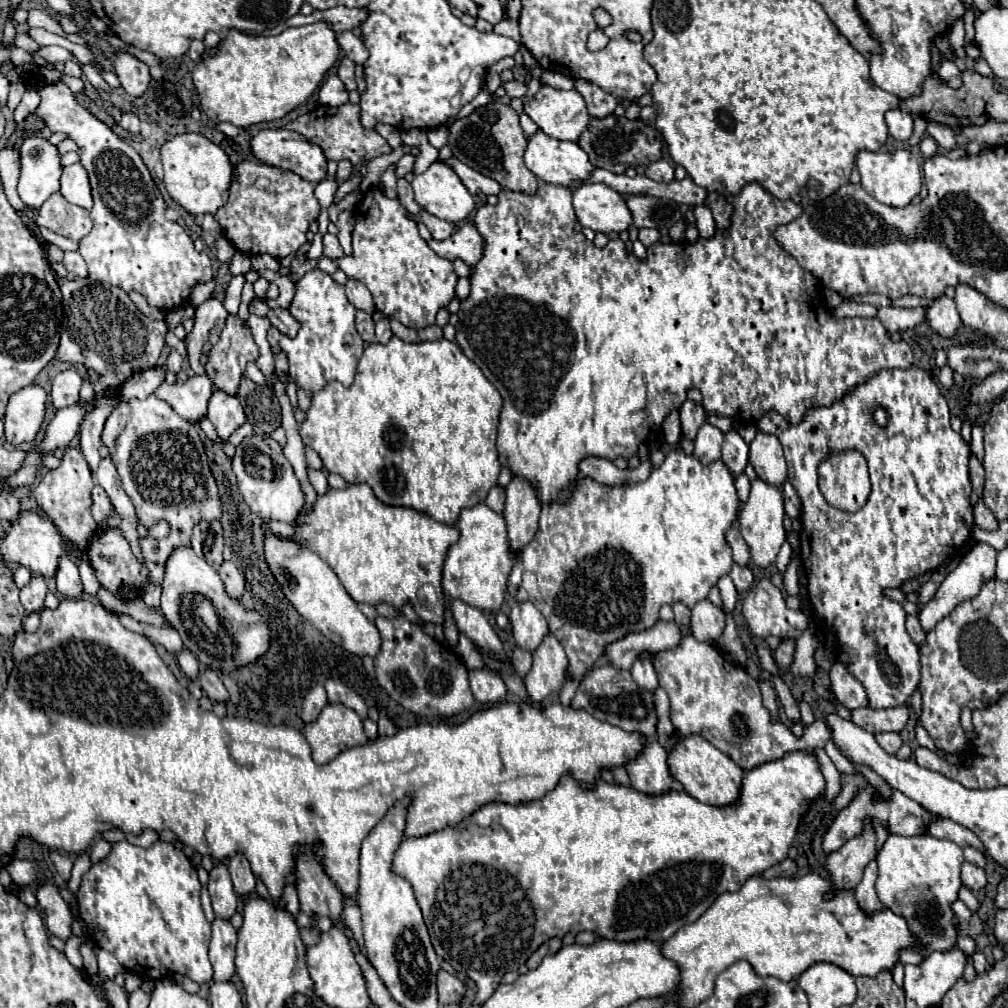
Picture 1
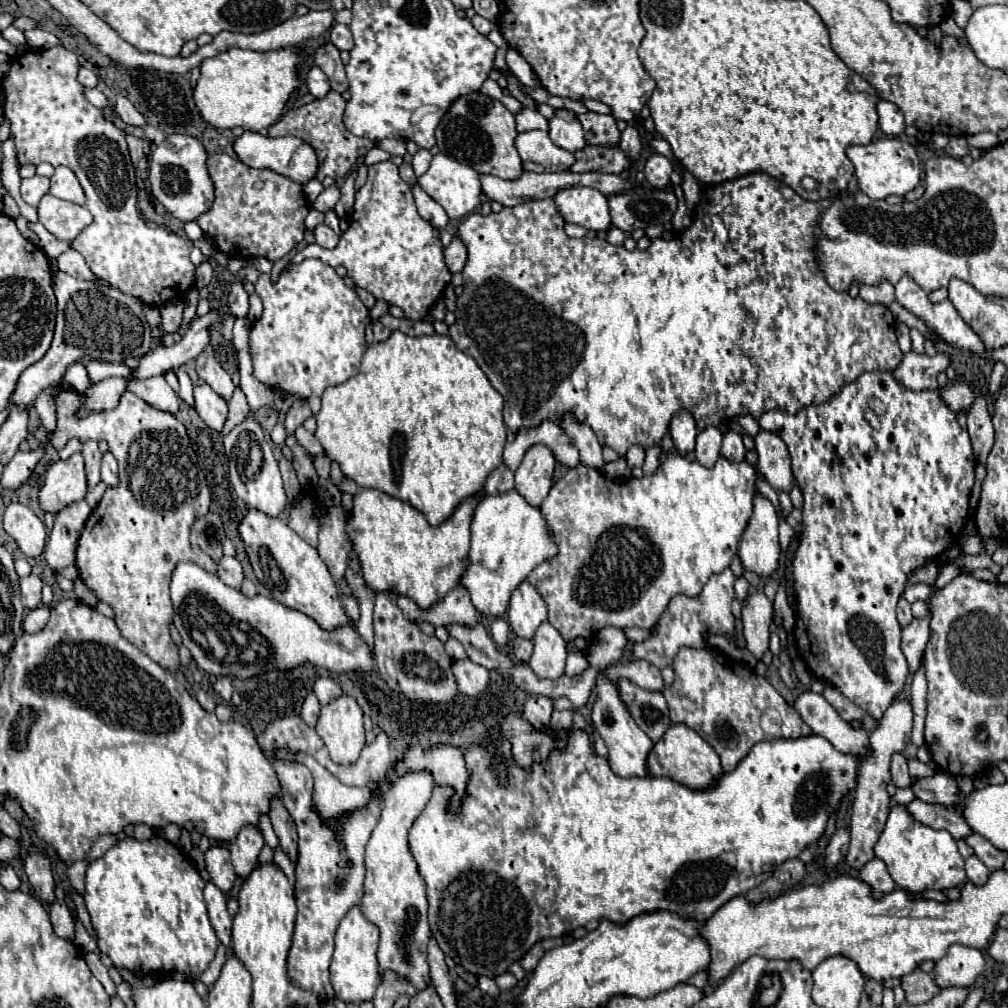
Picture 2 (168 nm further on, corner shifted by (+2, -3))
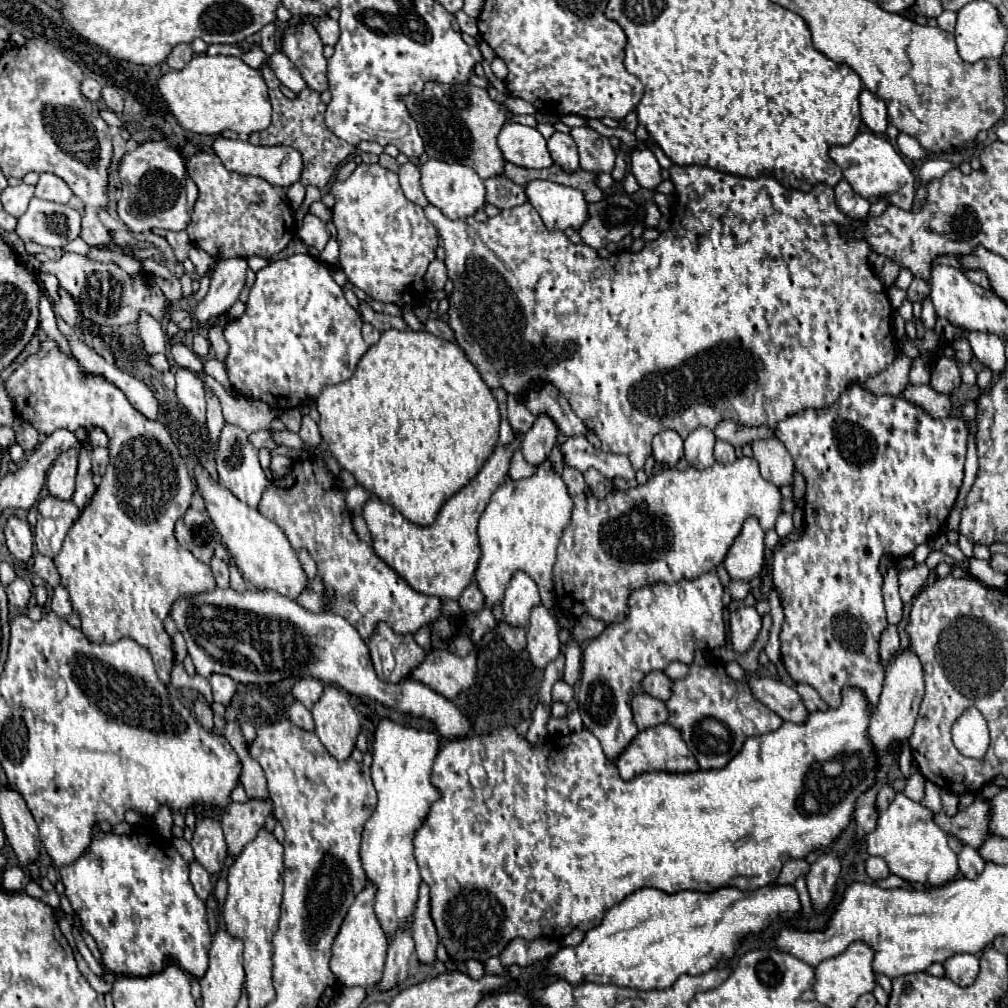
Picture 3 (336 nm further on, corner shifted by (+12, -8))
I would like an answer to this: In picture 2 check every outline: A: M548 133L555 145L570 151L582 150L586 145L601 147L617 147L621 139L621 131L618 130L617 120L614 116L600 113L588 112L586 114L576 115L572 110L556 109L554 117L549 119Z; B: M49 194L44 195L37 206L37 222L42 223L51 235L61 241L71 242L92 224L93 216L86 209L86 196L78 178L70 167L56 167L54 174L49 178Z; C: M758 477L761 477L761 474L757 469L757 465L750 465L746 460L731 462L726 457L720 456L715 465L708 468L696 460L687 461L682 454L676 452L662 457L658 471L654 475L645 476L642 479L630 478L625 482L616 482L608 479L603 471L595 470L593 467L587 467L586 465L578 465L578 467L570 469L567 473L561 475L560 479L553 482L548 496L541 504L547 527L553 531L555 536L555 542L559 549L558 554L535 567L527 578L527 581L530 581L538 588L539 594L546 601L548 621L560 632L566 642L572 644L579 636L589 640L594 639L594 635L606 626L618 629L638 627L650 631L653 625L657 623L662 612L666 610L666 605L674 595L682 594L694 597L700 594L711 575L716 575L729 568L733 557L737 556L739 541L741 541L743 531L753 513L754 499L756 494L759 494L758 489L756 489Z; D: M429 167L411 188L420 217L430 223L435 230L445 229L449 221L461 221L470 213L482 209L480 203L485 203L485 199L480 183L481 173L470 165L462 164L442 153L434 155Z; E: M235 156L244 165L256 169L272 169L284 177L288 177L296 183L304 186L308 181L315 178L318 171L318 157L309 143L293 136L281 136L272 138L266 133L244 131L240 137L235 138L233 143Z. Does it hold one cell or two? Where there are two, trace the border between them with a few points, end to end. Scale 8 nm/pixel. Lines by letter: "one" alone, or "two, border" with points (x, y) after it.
A: two, border (576, 115), (575, 118), (581, 126), (587, 144)
B: two, border (49, 194), (67, 200), (84, 206)
C: one
D: two, border (417, 181), (443, 208), (450, 220)
E: one

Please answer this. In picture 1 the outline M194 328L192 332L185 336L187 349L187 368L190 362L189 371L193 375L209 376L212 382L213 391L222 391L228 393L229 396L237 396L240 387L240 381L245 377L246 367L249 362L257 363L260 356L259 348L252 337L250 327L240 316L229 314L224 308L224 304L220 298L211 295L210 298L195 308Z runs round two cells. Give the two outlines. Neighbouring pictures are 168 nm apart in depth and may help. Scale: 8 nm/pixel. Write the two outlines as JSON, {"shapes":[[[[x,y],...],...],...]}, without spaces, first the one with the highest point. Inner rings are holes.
{"shapes":[[[[211,295],[210,298],[197,306],[195,308],[195,317],[194,317],[194,328],[192,332],[185,336],[186,339],[186,349],[187,349],[187,359],[186,364],[187,368],[190,362],[190,368],[192,371],[189,371],[193,375],[205,375],[205,365],[207,362],[208,354],[211,352],[211,348],[216,341],[219,340],[220,332],[224,329],[226,317],[229,316],[224,304],[220,298]]],[[[229,314],[226,317],[224,329],[220,332],[219,340],[216,341],[208,354],[205,365],[205,376],[209,376],[213,391],[222,391],[229,396],[237,396],[240,381],[245,377],[246,367],[249,362],[257,363],[260,356],[259,348],[252,337],[250,327],[240,316]]]]}

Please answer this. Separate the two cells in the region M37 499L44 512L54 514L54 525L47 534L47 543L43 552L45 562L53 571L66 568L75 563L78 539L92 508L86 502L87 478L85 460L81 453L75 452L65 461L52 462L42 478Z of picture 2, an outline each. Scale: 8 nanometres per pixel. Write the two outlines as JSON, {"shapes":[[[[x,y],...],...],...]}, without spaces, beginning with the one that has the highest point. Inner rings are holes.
{"shapes":[[[[75,452],[65,461],[52,462],[45,470],[39,490],[37,499],[42,510],[52,514],[84,499],[87,478],[82,454]]],[[[86,499],[71,503],[54,514],[54,525],[47,534],[43,552],[45,562],[53,571],[75,563],[78,539],[92,508]]]]}

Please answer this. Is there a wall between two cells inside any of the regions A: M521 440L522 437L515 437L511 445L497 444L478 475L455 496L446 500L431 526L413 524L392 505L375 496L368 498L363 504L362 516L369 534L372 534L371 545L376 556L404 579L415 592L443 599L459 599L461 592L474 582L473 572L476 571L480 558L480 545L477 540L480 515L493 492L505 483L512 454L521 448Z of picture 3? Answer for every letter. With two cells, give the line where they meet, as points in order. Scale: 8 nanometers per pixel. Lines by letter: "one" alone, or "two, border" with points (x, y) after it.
A: one

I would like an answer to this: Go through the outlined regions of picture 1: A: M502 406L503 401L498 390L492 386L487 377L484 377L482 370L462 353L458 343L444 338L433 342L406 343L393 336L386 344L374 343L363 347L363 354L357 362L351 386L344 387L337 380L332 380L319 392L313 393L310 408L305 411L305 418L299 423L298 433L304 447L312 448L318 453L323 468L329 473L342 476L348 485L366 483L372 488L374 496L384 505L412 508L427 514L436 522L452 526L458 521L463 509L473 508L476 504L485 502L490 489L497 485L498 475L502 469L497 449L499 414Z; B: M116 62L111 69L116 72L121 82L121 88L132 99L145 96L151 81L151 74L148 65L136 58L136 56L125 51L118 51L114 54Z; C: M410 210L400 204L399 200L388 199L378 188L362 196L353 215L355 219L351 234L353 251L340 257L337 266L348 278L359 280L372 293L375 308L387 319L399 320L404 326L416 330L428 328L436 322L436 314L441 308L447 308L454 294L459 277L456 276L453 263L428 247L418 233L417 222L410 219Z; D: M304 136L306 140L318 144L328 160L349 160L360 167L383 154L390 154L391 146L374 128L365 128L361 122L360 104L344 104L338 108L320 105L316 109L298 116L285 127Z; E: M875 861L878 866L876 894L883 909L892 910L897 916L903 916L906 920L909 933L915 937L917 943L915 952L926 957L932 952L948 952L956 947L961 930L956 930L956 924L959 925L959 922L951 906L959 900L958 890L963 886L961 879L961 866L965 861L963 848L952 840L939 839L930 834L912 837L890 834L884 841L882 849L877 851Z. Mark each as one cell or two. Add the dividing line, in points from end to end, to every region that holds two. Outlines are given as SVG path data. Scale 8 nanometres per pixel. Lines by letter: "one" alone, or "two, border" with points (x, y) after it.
A: one
B: one
C: one
D: one
E: one

